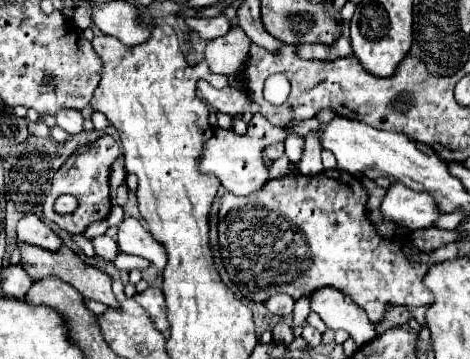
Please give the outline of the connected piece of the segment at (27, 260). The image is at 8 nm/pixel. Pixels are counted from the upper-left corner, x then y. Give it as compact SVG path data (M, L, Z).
M18 244L18 250L20 250L20 264L22 268L26 270L26 274L30 274L32 280L40 280L44 276L58 276L62 278L64 282L68 282L72 288L76 288L84 298L92 298L92 300L98 300L106 306L118 306L114 294L112 294L112 280L106 272L94 268L94 266L88 266L84 264L68 246L62 246L62 250L56 250L56 252L50 252L50 250L42 250L38 246L30 246L30 244Z

